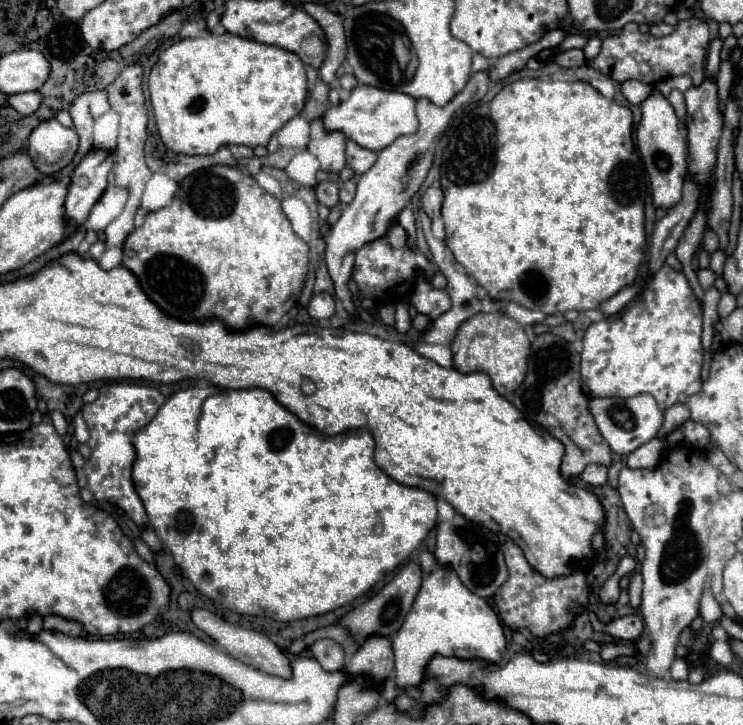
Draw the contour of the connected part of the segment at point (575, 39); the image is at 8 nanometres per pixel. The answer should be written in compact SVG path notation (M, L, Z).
M573 34L573 36L567 36L555 50L557 52L567 52L571 48L583 48L585 42L587 42L587 38L583 34Z

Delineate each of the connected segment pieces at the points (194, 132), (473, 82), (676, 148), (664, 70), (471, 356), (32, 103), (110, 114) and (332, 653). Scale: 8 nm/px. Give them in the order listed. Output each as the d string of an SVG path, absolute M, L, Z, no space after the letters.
M225 32L169 46L151 70L149 94L167 148L187 156L213 154L229 144L267 146L269 138L303 110L307 76L295 52Z
M475 72L467 86L463 88L463 92L459 92L447 106L439 108L435 104L431 104L431 100L423 100L419 98L415 104L417 110L417 118L419 118L419 130L411 136L399 136L393 144L389 144L387 148L383 148L377 154L377 162L359 178L357 182L357 194L353 198L353 202L349 206L343 208L341 218L337 220L337 224L331 230L331 236L327 240L327 250L325 250L325 260L327 260L327 268L329 274L335 282L335 296L343 302L343 306L353 312L353 300L351 300L351 292L347 288L347 282L351 278L353 272L353 262L355 262L355 252L373 240L383 238L389 228L393 226L393 222L397 222L397 216L401 210L405 210L411 202L411 198L415 196L415 192L421 188L421 184L427 178L427 172L433 164L433 154L435 154L435 146L441 140L441 136L449 130L453 118L465 110L469 104L479 102L485 92L489 88L489 76L487 72Z
M653 88L653 92L641 102L641 122L635 130L637 148L643 156L645 168L649 172L651 188L653 188L653 204L671 208L681 200L683 180L687 176L687 140L679 128L679 118L669 104L669 100Z
M695 16L689 20L681 20L679 26L675 28L675 32L671 32L669 36L663 36L663 38L655 38L651 34L641 34L637 24L627 24L621 30L621 34L607 36L603 40L603 48L601 48L599 56L587 64L599 72L611 76L617 82L625 82L625 80L633 80L633 78L641 76L641 82L645 82L645 84L657 84L665 76L669 78L669 76L689 74L693 78L693 84L699 86L705 78L705 54L707 54L709 40L711 38L709 38L707 24Z
M479 312L469 320L465 320L459 326L457 336L453 338L451 344L455 368L459 372L485 372L491 378L493 388L501 396L515 392L525 380L529 350L531 342L519 322L515 322L505 314L487 314L487 312Z
M23 92L23 94L9 96L7 104L13 106L23 116L31 116L39 108L41 100L43 100L43 96L39 96L39 92Z
M109 108L97 122L93 128L93 146L95 148L107 148L107 150L115 150L117 142L119 142L119 114L112 108Z
M315 640L309 646L311 654L317 658L317 662L327 670L327 672L335 672L341 670L345 666L345 654L343 648L335 642L335 640Z

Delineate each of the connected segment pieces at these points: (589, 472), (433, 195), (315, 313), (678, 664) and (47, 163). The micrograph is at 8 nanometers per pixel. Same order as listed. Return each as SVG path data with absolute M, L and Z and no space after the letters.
M589 464L581 472L581 480L585 480L591 486L603 486L607 482L607 468L601 464Z
M429 186L421 198L425 214L435 220L441 216L441 204L443 204L443 190L439 186Z
M321 292L321 294L315 294L309 302L309 314L311 318L315 320L321 320L321 318L331 318L335 314L335 298L329 294L329 292Z
M677 658L677 660L671 664L671 678L673 678L673 680L685 680L687 674L689 674L689 664L687 664L687 660Z
M51 118L33 128L29 136L29 154L41 172L55 174L73 160L77 144L79 136L75 136L75 130Z

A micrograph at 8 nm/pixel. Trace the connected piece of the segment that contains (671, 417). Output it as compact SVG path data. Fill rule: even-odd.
M675 404L675 406L667 408L667 410L665 410L665 422L663 422L657 438L659 438L659 440L665 440L665 436L671 434L675 428L679 428L687 418L689 418L689 408L687 408L687 404Z

